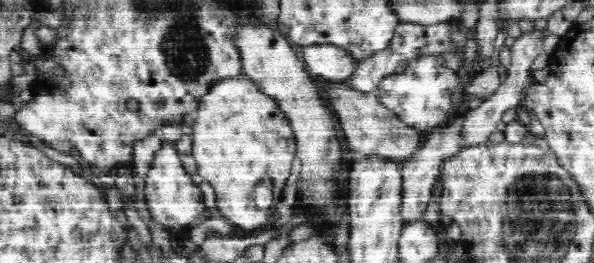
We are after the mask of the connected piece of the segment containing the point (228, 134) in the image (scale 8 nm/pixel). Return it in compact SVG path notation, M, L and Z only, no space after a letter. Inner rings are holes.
M241 76L218 81L203 96L190 120L196 170L215 188L217 204L226 220L233 226L258 233L265 229L265 225L271 226L274 222L275 206L281 202L295 158L293 131L277 103L262 94L251 79ZM265 180L273 184L273 212L257 208L251 200L253 188Z

